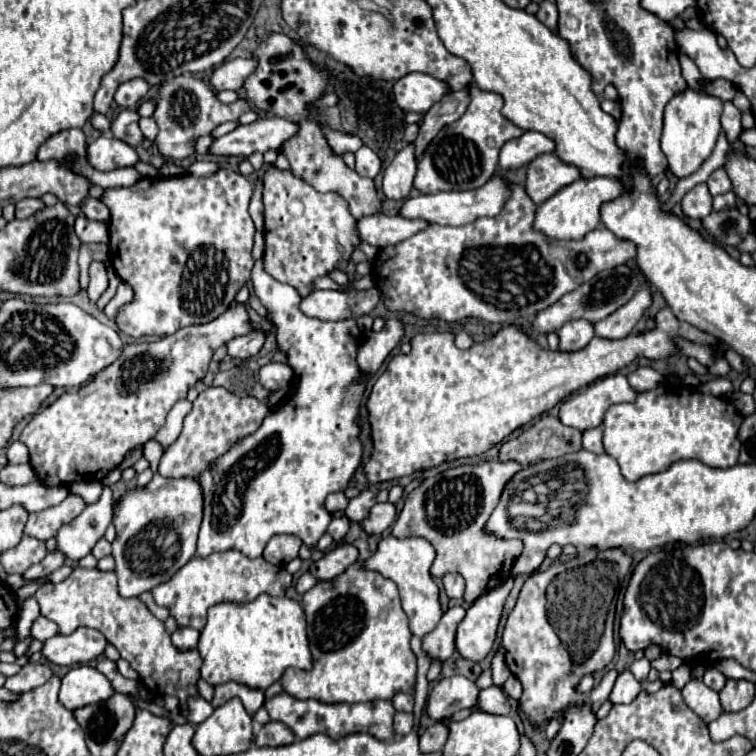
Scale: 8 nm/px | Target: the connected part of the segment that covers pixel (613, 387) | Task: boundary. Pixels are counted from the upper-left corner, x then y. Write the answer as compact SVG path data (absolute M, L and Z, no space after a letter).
M611 374L601 378L579 392L573 392L561 402L559 420L565 426L573 426L581 432L595 428L603 422L603 416L609 406L619 402L633 402L641 392L637 392L627 376Z

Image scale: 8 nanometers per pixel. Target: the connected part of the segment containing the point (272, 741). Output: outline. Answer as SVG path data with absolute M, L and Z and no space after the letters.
M275 720L267 722L267 724L259 730L259 734L257 734L257 738L255 738L255 744L261 746L261 748L267 748L267 746L277 748L277 746L293 744L293 742L295 742L293 732L291 732L285 724L275 722Z

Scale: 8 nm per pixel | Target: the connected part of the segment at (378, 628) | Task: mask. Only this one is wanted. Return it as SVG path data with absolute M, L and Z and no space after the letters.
M355 562L353 566L349 566L343 574L335 576L333 580L325 580L325 582L317 582L309 592L303 594L303 610L305 610L305 616L307 616L307 636L309 636L309 646L311 646L311 654L313 654L313 668L311 670L285 670L281 682L285 684L285 692L289 692L291 696L295 698L301 698L301 700L307 700L307 698L313 698L313 700L319 700L319 702L327 702L327 704L335 704L335 702L349 702L349 704L355 704L355 702L369 702L369 700L377 700L377 698L383 698L383 700L391 700L395 692L411 692L415 688L415 672L417 672L417 658L411 650L411 630L409 630L409 618L407 614L403 612L401 608L401 602L399 602L399 592L397 592L397 586L383 578L379 572L375 570L367 570L363 568L363 562Z

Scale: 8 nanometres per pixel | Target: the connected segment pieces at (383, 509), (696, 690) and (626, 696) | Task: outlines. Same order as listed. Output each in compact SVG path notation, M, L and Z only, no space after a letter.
M377 502L373 508L371 508L371 514L369 518L361 524L369 534L383 534L397 518L397 510L391 502Z
M691 680L681 692L683 692L687 706L697 716L701 716L705 722L717 720L717 716L723 712L721 702L719 702L719 694L715 690L711 690L709 686L705 686L701 680Z
M623 670L609 694L609 702L611 704L631 704L631 700L641 692L641 684L635 680L635 676L631 674L631 670Z

